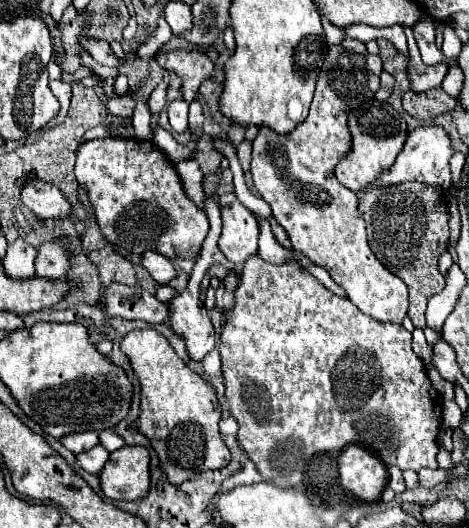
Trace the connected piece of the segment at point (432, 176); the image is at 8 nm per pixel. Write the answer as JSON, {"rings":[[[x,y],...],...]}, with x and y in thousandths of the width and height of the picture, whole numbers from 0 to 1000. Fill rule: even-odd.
{"rings":[[[900,239],[887,242],[870,254],[870,265],[844,299],[840,314],[810,333],[802,352],[823,352],[823,348],[861,348],[861,345],[900,345],[913,352],[938,352],[938,356],[959,356],[959,299],[964,299],[964,261],[942,239]]]}

